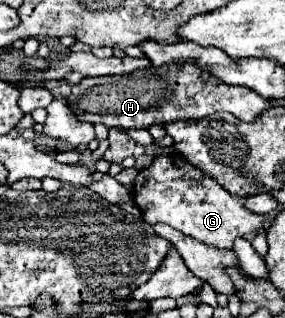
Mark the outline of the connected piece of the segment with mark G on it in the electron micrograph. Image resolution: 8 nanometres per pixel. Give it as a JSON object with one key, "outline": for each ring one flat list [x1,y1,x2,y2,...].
{"outline":[[178,152,156,156,154,162,140,170,134,180,134,202,142,210,144,222,150,226,162,222,186,236,208,246,218,246,220,250,232,250,236,238,246,234,256,234,266,226,266,216,256,214,244,206,244,198,226,192,212,176,192,166]]}

